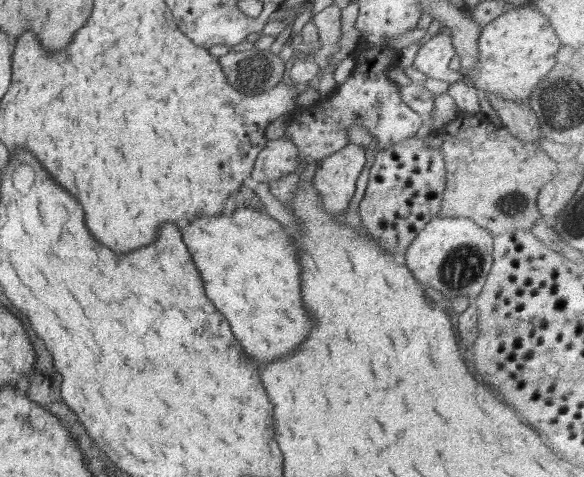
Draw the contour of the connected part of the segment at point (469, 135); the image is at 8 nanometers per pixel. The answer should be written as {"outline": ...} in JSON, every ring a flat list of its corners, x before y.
{"outline":[[466,111,458,114,454,122,449,123,446,128,439,130,436,134,445,140,439,150,447,162,447,188,443,193,443,203,438,216,470,218,480,227,490,231,493,238,508,231,530,230,536,220,541,218,537,209,536,194,544,186,544,178,548,178,550,182,557,176,557,172,554,170,555,160,546,156,546,152,540,152,536,144,528,141,521,142,510,135,505,127,496,126,481,113]]}

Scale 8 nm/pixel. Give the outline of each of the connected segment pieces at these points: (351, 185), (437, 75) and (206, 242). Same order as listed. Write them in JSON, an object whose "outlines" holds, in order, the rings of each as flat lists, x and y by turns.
{"outlines":[[[348,143,321,161,313,178,317,193,321,194,323,209,342,217,356,190,356,180,366,164,368,147]],[[444,29,429,41,423,42,422,48,416,53,413,65,430,78,452,84,461,78,461,75,448,67,456,54,455,49,453,33]],[[237,208,230,216,200,216,182,228,182,240,194,258,194,264,204,280,204,290,214,306,228,320,236,340,242,348,260,358,272,362,296,350,308,336,312,320,302,308,300,294,300,264,296,258,295,242,288,227,282,226,261,208]]]}

